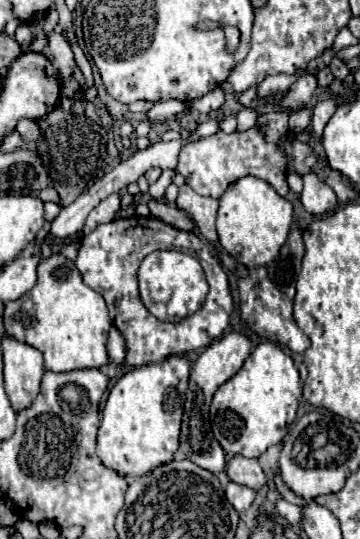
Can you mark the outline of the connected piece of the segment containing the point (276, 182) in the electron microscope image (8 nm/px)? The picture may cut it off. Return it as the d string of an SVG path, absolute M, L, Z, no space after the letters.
M270 111L270 113L260 115L258 123L268 123L266 135L260 135L256 131L256 127L252 127L244 133L226 135L226 133L218 131L210 137L190 141L188 145L182 147L182 151L178 155L178 167L176 169L186 177L186 183L198 195L210 195L214 199L220 199L222 193L226 191L226 187L244 175L268 179L268 183L280 195L286 195L290 191L288 183L286 183L288 165L286 165L286 157L278 151L278 139L288 133L288 115L278 113L278 111Z

